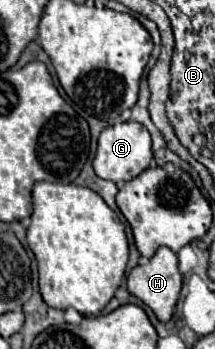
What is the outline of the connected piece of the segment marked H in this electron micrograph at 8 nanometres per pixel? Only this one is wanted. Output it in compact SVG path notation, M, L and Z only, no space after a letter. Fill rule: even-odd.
M159 248L153 254L153 258L149 258L149 262L137 264L127 276L129 294L139 298L143 304L147 304L161 322L169 322L171 320L175 304L177 304L177 298L179 298L179 292L181 292L181 286L183 286L183 276L177 270L177 256L169 248Z

